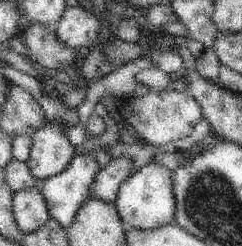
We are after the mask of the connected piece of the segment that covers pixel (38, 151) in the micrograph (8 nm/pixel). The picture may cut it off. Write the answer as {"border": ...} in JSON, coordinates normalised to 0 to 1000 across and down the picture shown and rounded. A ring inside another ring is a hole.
{"border":[[[244,484],[178,500],[128,545],[132,593],[107,667],[128,703],[169,744],[219,715],[240,715],[314,626],[314,593],[269,553],[269,520]]]}

